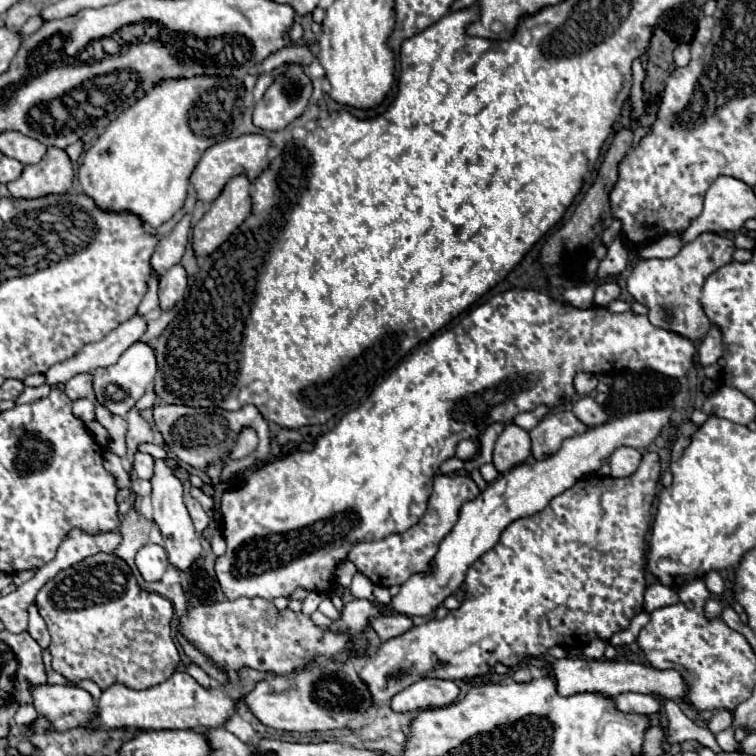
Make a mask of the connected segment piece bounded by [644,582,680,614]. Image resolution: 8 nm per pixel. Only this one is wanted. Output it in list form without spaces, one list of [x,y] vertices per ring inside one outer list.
[[[656,582],[656,584],[652,584],[652,586],[646,590],[644,610],[650,614],[650,612],[656,610],[656,608],[670,606],[670,604],[678,604],[678,602],[680,602],[680,598],[678,598],[678,594],[676,594],[672,588],[660,586],[660,584]]]

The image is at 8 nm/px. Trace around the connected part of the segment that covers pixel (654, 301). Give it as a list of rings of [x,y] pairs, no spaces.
[[[702,234],[696,240],[682,246],[682,250],[666,260],[646,260],[638,262],[626,280],[628,292],[632,298],[648,308],[648,320],[652,326],[680,334],[688,340],[702,340],[708,330],[710,322],[700,306],[700,286],[704,280],[718,270],[720,266],[732,262],[732,252],[736,250],[734,242],[726,236],[718,234]]]

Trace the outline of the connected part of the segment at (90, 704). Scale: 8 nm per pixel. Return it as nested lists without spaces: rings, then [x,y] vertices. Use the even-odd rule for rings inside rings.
[[[38,684],[30,686],[34,708],[40,714],[48,714],[56,722],[56,730],[72,730],[88,722],[88,714],[96,710],[94,698],[80,686]]]

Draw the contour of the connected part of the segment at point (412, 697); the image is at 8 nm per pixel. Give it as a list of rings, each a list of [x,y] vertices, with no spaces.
[[[422,678],[412,686],[404,688],[390,700],[390,708],[394,712],[414,712],[436,706],[450,706],[458,698],[460,690],[452,680],[438,678]]]

